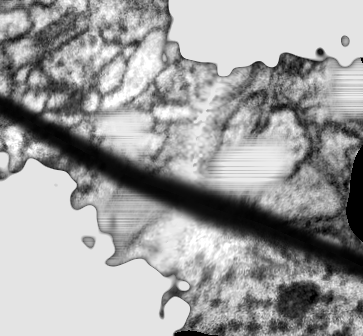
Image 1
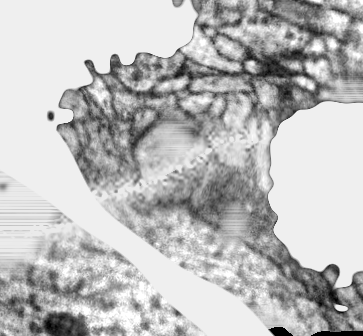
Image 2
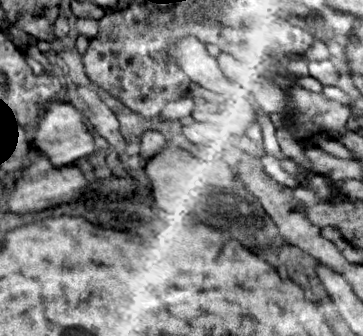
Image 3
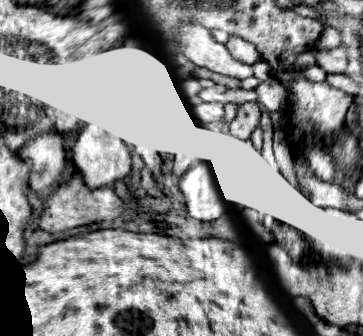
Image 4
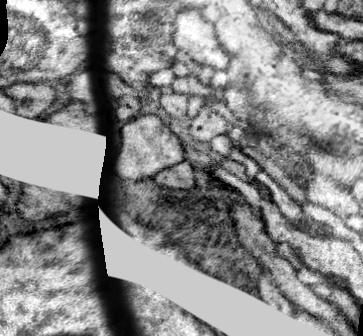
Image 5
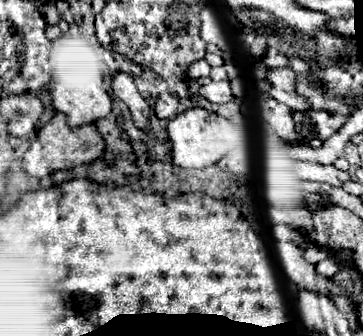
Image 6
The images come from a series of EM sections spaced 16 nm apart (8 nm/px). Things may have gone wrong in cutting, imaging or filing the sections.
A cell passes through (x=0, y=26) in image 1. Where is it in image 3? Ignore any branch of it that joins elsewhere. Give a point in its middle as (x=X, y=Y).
(x=360, y=2)

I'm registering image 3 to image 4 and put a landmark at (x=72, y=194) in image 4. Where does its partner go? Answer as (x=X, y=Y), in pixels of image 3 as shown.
(x=41, y=173)

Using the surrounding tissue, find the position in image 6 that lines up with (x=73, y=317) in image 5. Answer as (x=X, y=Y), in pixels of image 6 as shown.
(x=86, y=274)

